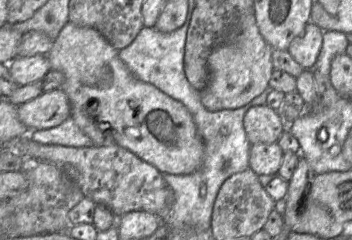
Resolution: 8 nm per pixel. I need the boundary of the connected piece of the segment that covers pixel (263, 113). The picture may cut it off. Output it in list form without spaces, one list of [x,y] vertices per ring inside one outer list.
[[[266,104],[249,108],[244,115],[243,125],[251,145],[277,143],[288,127],[279,112]]]

